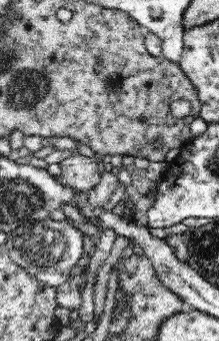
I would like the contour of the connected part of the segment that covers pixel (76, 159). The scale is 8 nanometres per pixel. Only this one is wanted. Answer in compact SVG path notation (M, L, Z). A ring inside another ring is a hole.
M76 152L70 158L60 162L59 165L65 185L80 190L80 192L88 192L100 182L102 173L94 157L86 158Z

